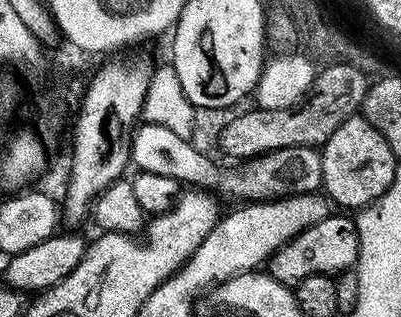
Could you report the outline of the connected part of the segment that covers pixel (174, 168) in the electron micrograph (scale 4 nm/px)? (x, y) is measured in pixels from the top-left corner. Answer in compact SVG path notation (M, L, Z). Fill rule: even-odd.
M145 122L134 131L132 137L130 159L138 171L169 177L180 184L199 190L215 190L213 188L219 185L225 195L239 198L238 201L241 202L260 202L290 194L314 192L320 189L323 182L321 155L312 148L280 148L267 152L264 156L253 157L221 173L220 168L207 155L195 148L192 141L180 138L165 126Z

